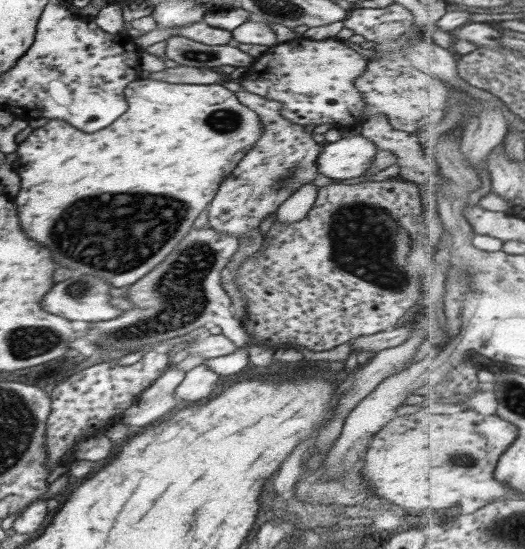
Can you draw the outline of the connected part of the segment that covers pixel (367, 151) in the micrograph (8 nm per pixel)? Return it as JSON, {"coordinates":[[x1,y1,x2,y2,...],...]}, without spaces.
{"coordinates":[[360,134,341,137,320,148,316,169,333,180,355,178,370,167,376,152,376,146]]}

